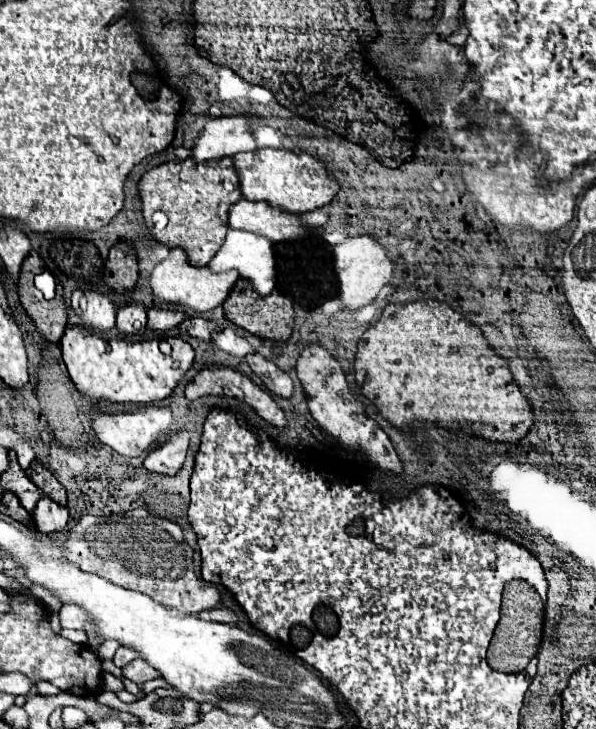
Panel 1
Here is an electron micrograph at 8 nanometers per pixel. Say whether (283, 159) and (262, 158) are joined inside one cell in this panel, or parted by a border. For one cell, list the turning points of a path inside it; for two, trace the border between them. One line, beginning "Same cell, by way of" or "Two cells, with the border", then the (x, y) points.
Same cell, by way of (273, 161)

